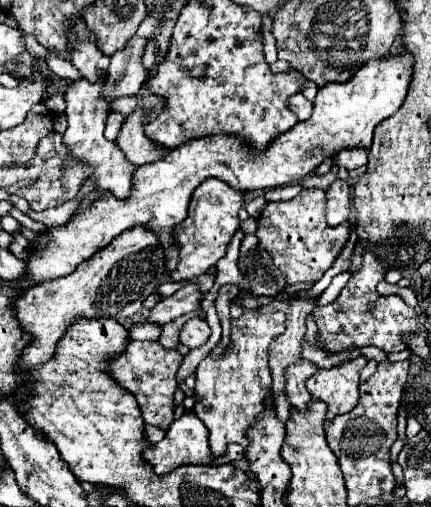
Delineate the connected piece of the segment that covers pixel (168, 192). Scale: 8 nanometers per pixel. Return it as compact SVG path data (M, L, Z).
M390 52L386 58L376 58L374 62L360 66L350 82L330 82L322 86L314 98L312 116L306 122L298 122L294 128L290 128L290 132L280 134L260 156L250 154L240 138L222 134L190 140L184 146L178 146L166 158L144 164L134 172L130 198L120 202L112 196L104 196L84 212L74 214L68 224L50 228L46 236L38 236L40 244L34 246L34 254L26 262L28 274L20 286L70 274L80 262L88 260L98 250L108 246L118 234L134 226L146 226L158 236L166 256L166 274L170 274L178 262L174 226L186 218L190 196L204 178L222 178L232 188L242 192L274 188L306 178L326 158L336 158L342 150L368 150L378 122L390 118L390 114L402 106L402 98L406 98L406 86L410 86L410 58L406 58L402 52Z

